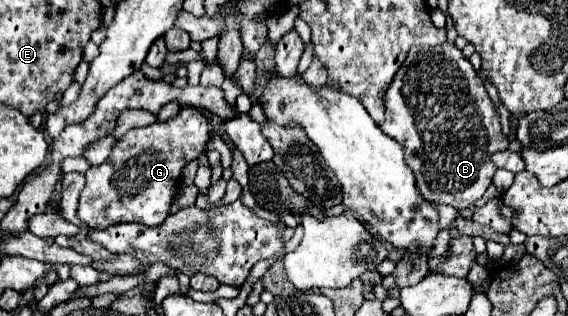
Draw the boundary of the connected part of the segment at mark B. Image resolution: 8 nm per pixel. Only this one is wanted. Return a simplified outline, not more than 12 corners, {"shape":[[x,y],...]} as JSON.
{"shape":[[452,43],[414,47],[384,95],[418,193],[462,211],[508,149]]}

